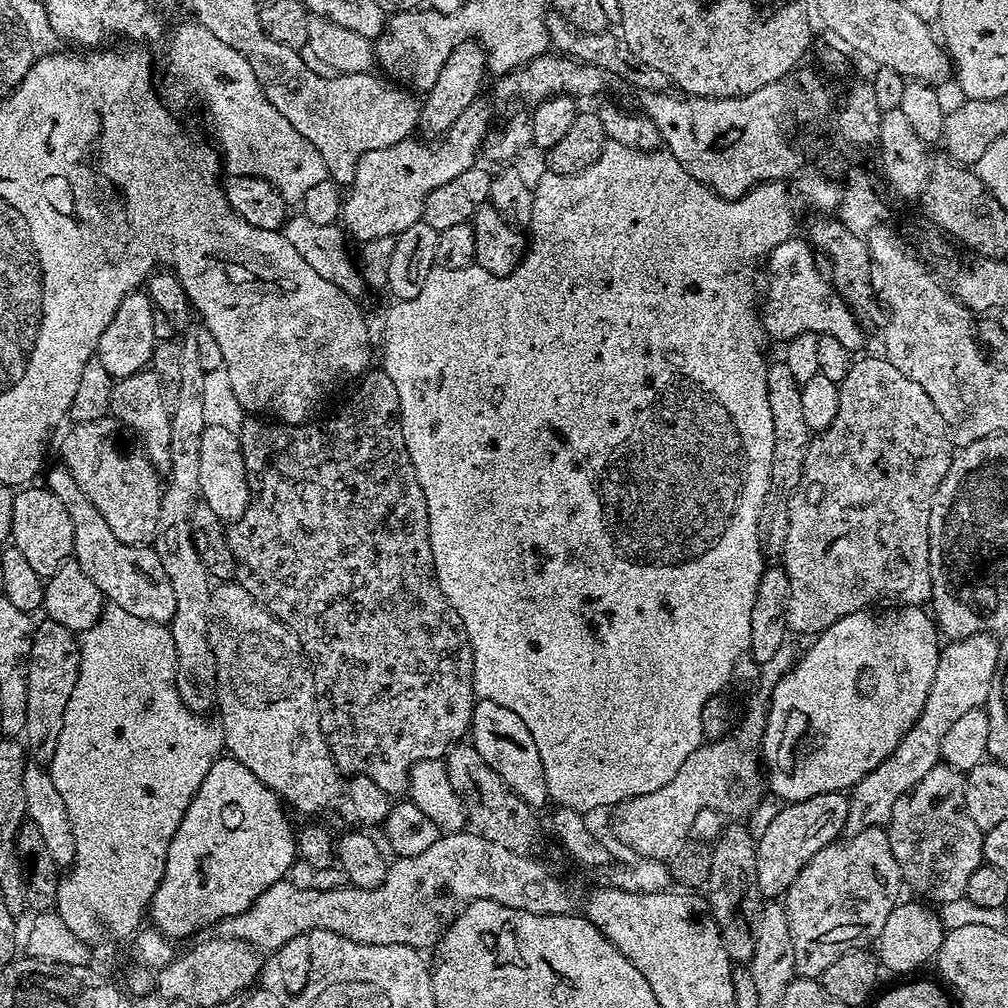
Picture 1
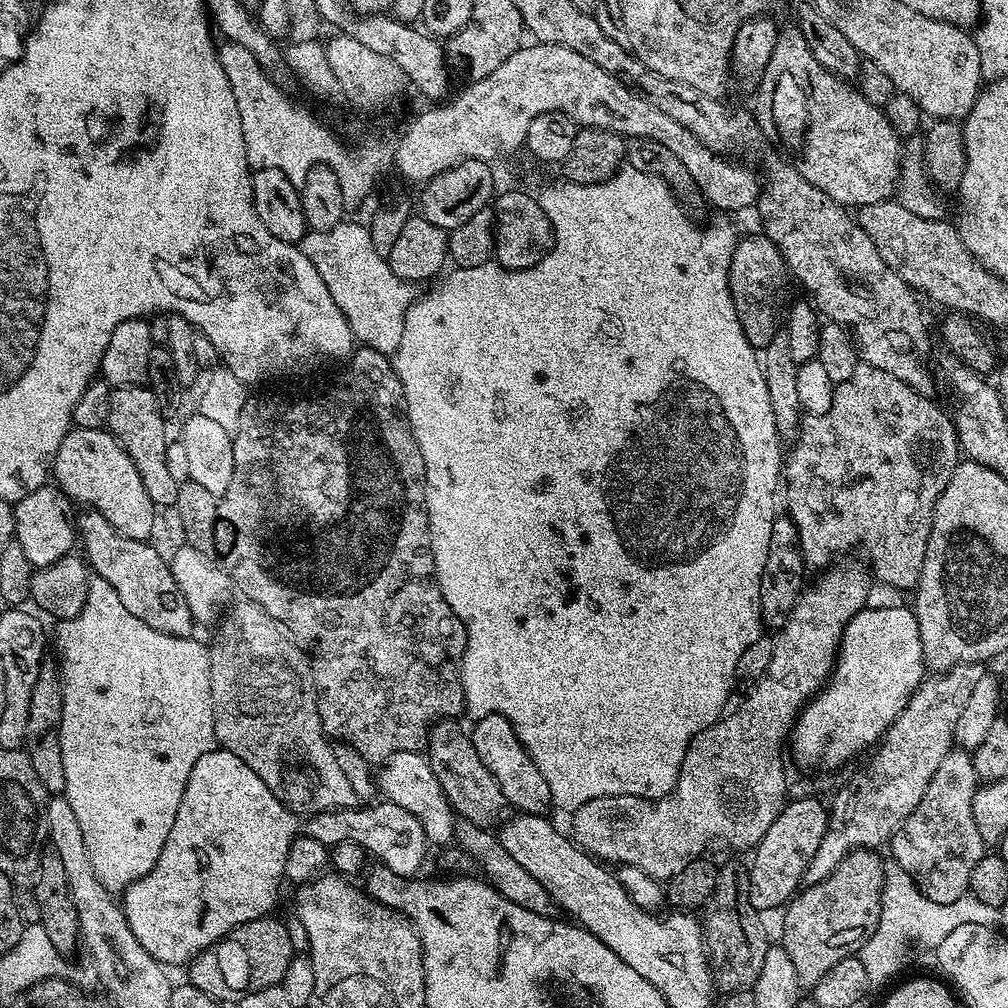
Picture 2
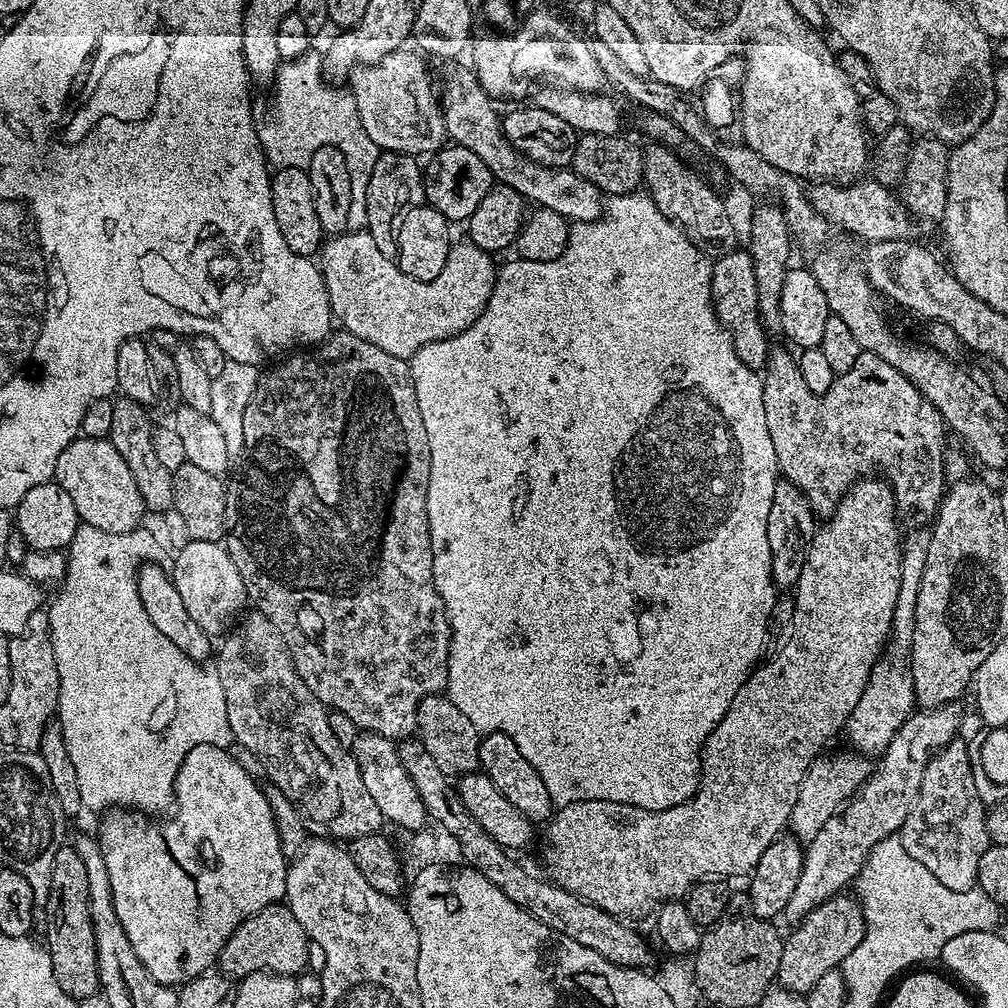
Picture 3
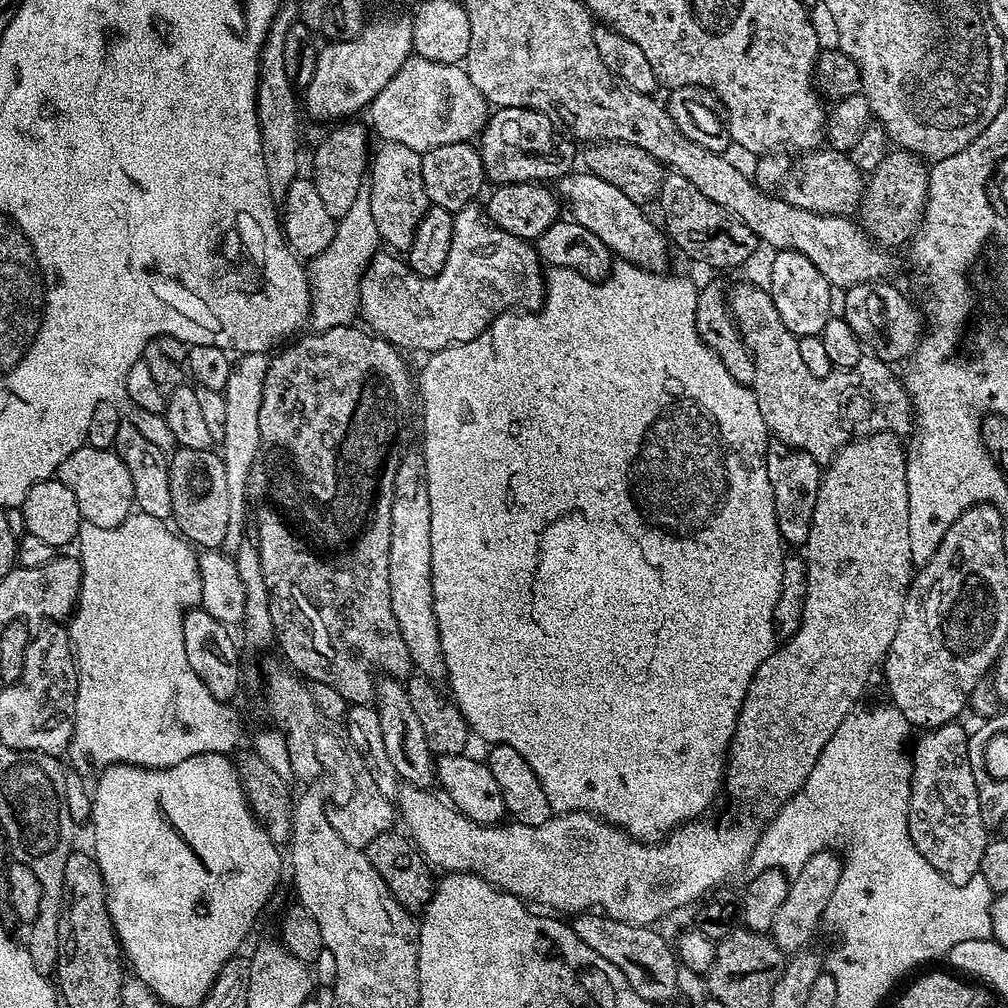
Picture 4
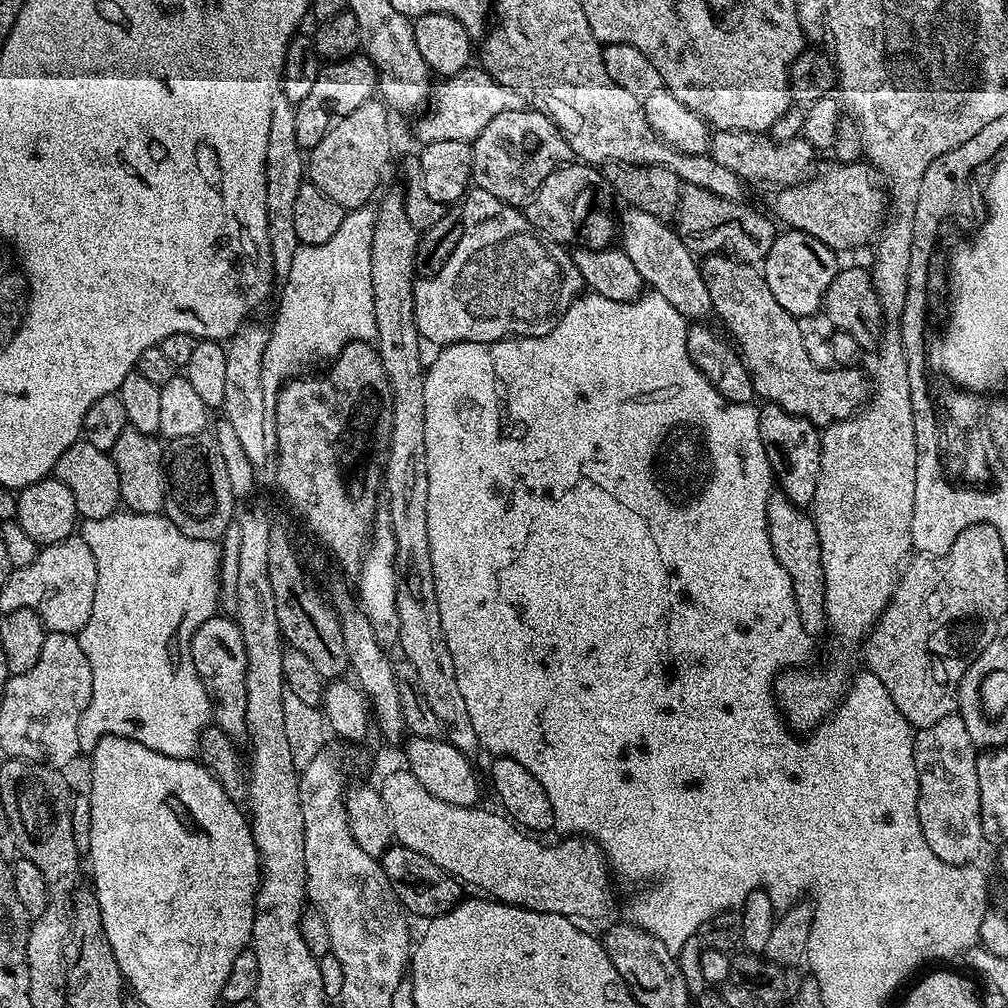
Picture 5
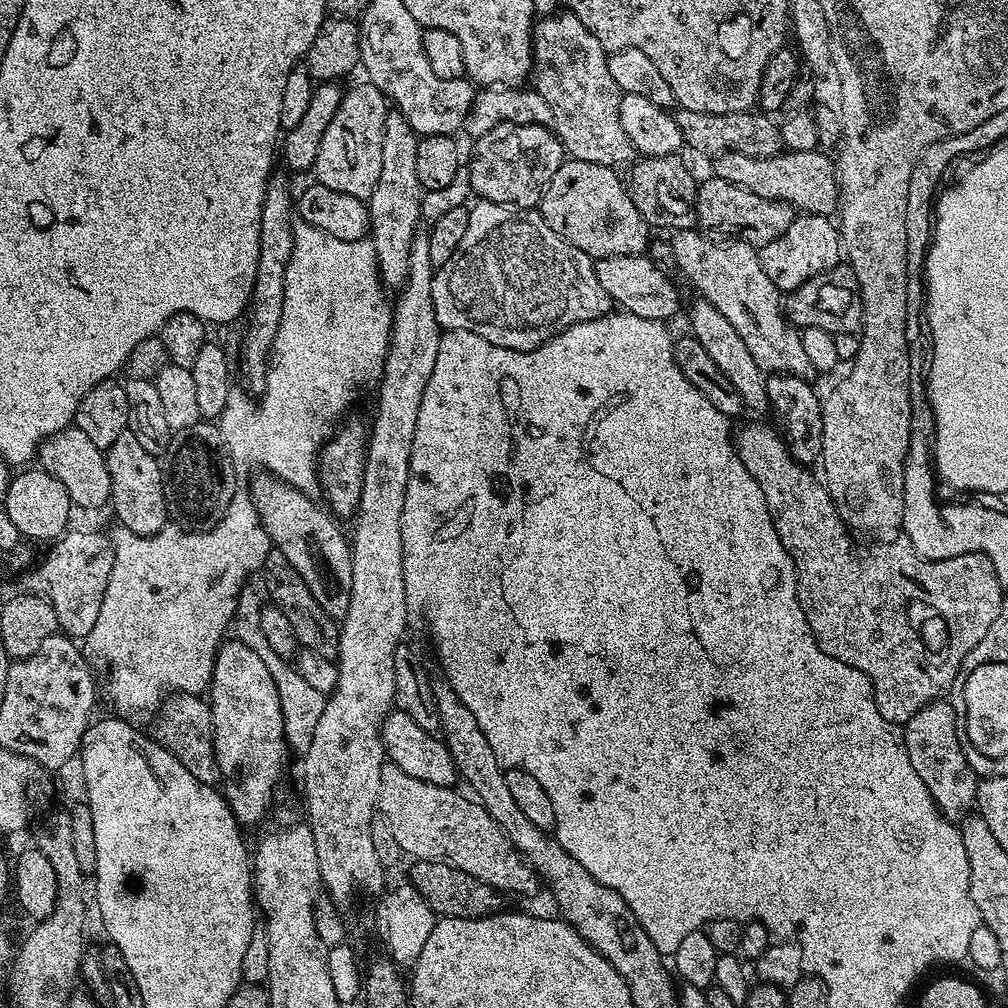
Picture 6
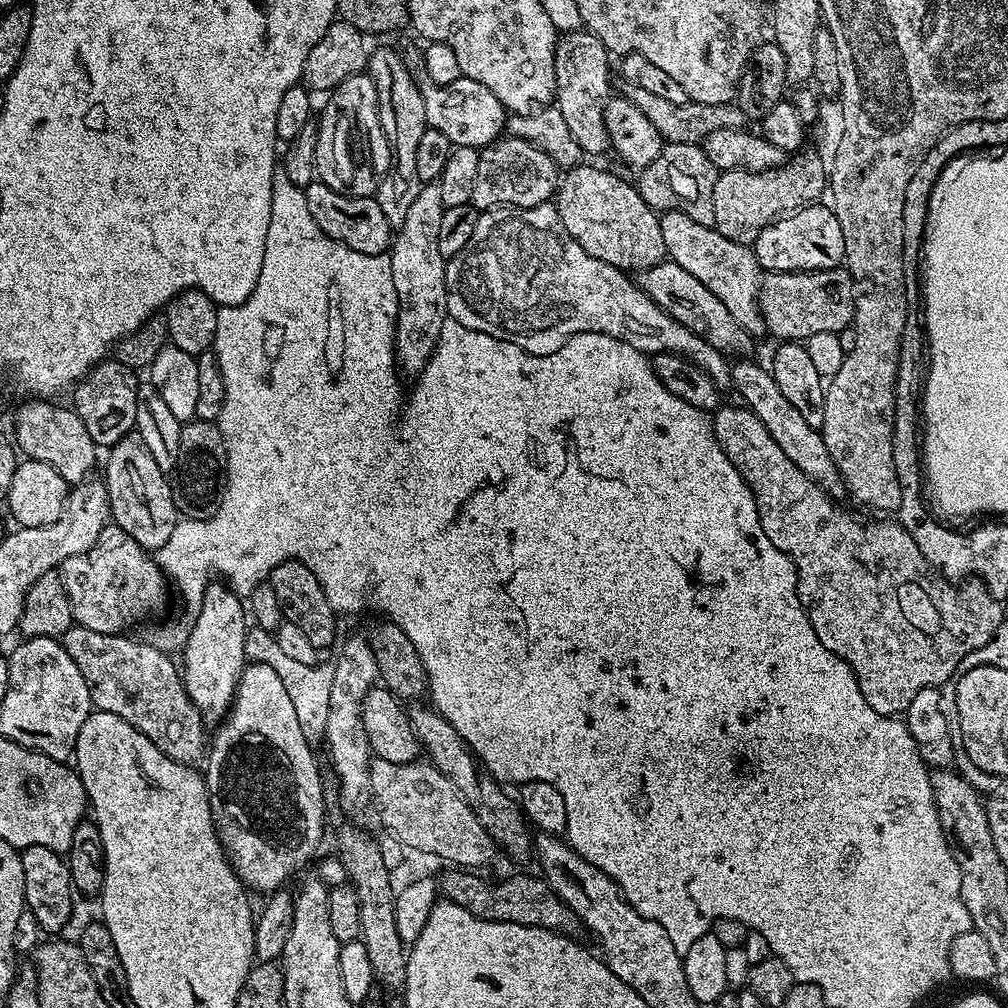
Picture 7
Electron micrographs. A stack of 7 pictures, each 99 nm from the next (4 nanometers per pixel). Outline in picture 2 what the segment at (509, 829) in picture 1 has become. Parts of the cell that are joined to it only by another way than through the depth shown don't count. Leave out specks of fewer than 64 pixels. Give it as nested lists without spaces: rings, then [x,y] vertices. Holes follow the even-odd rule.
[[[456,718],[437,720],[428,731],[426,755],[434,770],[434,778],[438,778],[456,816],[492,830],[505,819],[504,795],[498,782],[494,782],[494,774],[490,774],[478,758],[469,729],[463,728],[460,722]]]

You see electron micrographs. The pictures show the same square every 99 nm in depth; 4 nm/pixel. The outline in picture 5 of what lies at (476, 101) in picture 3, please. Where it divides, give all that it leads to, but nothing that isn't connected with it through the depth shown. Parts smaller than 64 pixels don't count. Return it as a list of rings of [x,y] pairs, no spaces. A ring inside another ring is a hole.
[[[631,206],[623,210],[625,212],[618,216],[618,244],[624,249],[626,258],[634,262],[634,270],[638,270],[641,281],[651,291],[666,298],[666,302],[670,302],[670,306],[674,306],[674,310],[678,310],[685,320],[707,321],[707,316],[713,315],[710,290],[706,290],[697,257],[684,245],[675,227],[661,217],[646,214],[646,210]]]

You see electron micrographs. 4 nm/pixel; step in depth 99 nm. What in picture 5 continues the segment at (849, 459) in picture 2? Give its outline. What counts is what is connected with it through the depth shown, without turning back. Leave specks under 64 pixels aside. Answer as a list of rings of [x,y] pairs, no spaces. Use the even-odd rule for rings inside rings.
[[[708,254],[700,264],[700,273],[704,276],[706,290],[710,290],[710,302],[713,313],[728,327],[727,335],[734,341],[735,347],[744,358],[744,365],[752,376],[752,385],[756,396],[761,401],[776,404],[791,416],[801,416],[817,426],[827,426],[839,420],[849,420],[867,401],[870,395],[866,376],[860,373],[859,367],[825,370],[810,362],[810,354],[806,354],[804,332],[800,328],[801,321],[791,316],[770,294],[770,286],[766,286],[764,273],[759,267],[746,264],[727,254]]]

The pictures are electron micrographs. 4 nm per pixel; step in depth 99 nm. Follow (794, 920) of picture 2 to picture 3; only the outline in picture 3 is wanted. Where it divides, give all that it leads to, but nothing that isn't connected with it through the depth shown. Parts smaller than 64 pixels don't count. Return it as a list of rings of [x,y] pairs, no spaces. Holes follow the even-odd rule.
[[[851,895],[832,896],[826,902],[822,902],[822,906],[815,908],[807,918],[795,925],[791,931],[792,933],[787,933],[784,940],[778,984],[779,987],[788,988],[791,992],[807,994],[814,986],[814,982],[818,982],[818,978],[826,974],[826,970],[840,968],[845,958],[864,940],[864,912]]]

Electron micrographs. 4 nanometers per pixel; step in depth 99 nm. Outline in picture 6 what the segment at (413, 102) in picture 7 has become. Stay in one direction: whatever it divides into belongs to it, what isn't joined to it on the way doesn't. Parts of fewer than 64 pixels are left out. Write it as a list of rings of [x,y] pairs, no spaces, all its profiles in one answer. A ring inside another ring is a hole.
[[[389,111],[384,123],[384,149],[382,150],[382,174],[374,186],[374,190],[367,198],[368,206],[368,226],[370,229],[370,239],[376,251],[376,268],[380,271],[380,279],[389,289],[399,290],[408,282],[408,267],[410,266],[410,246],[412,239],[418,234],[416,228],[422,224],[420,215],[420,198],[422,189],[418,182],[418,170],[414,163],[418,150],[416,131],[406,122],[402,113]]]

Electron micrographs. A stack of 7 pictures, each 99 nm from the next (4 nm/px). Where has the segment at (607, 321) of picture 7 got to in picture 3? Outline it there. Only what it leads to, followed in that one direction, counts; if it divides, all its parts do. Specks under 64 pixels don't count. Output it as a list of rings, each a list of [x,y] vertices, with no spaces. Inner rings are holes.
[[[349,230],[325,239],[318,253],[318,267],[324,276],[332,314],[339,327],[358,338],[366,338],[366,342],[374,342],[378,350],[386,350],[386,354],[394,354],[406,361],[411,361],[412,355],[430,342],[449,340],[452,336],[465,332],[480,317],[490,298],[496,284],[498,264],[497,261],[492,261],[495,259],[489,253],[483,252],[478,246],[471,242],[463,243],[453,243],[446,258],[446,266],[442,266],[442,274],[438,274],[438,278],[430,282],[418,282],[402,274],[389,253],[374,246],[374,238],[370,238],[367,230]]]

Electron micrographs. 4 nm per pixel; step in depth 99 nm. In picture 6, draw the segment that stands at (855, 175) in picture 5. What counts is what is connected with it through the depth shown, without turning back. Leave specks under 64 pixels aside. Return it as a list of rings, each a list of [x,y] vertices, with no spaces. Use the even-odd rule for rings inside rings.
[[[824,150],[790,152],[768,157],[752,157],[740,152],[724,152],[711,161],[711,171],[734,186],[742,186],[767,200],[783,200],[809,216],[831,217],[840,203],[838,168]]]

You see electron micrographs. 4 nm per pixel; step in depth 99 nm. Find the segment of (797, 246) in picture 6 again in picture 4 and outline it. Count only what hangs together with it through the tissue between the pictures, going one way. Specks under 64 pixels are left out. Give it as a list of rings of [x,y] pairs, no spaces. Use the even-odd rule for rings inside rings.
[[[780,250],[772,260],[772,273],[768,276],[766,287],[772,293],[772,301],[782,314],[782,322],[786,322],[786,330],[795,336],[819,336],[826,322],[833,315],[832,295],[834,289],[828,279],[820,273],[818,266],[806,258],[801,252]]]

